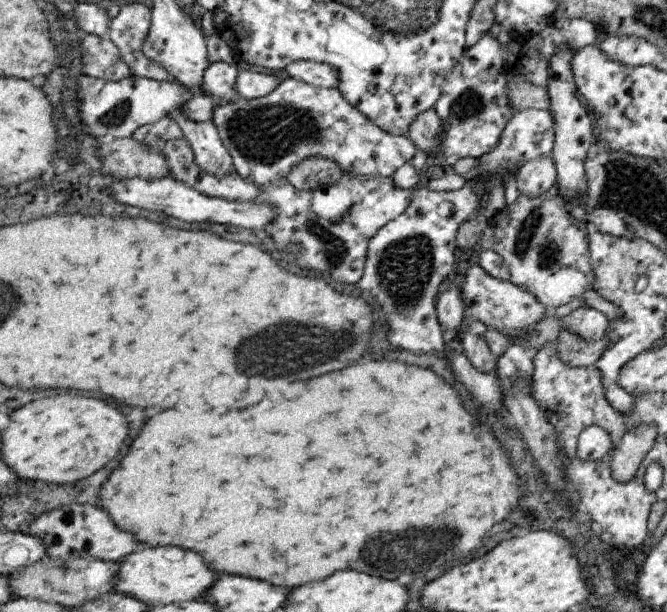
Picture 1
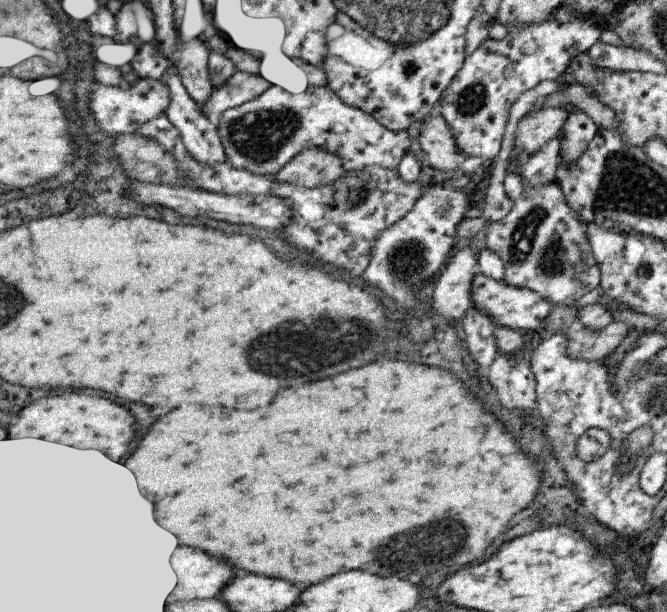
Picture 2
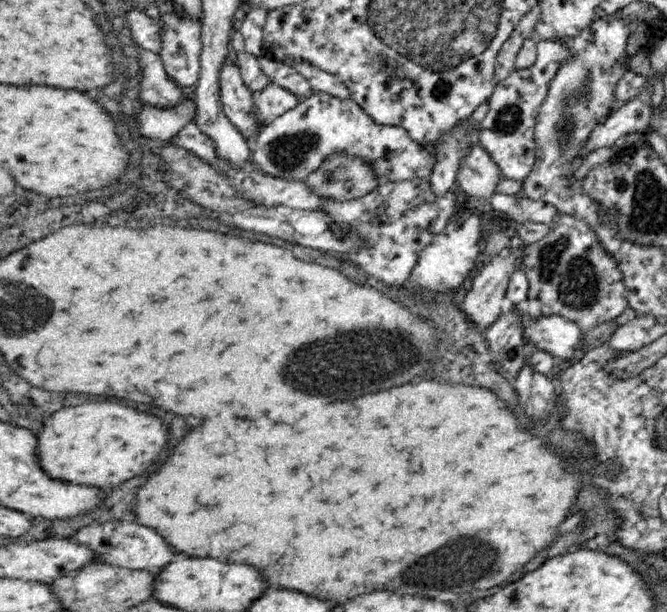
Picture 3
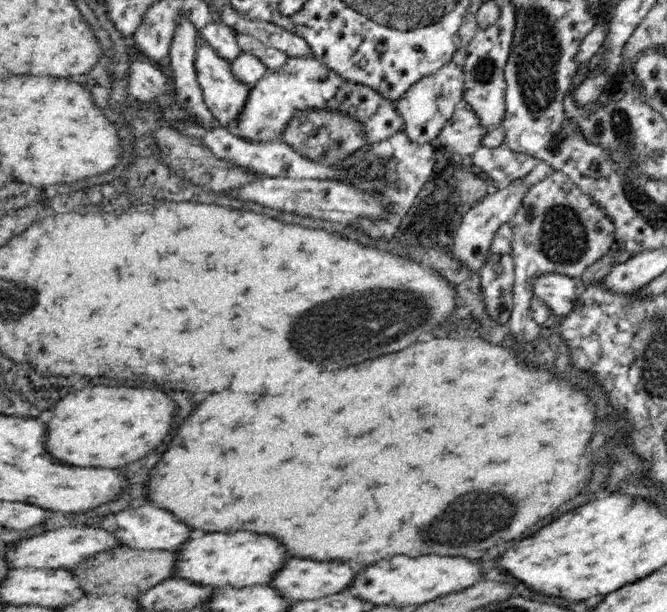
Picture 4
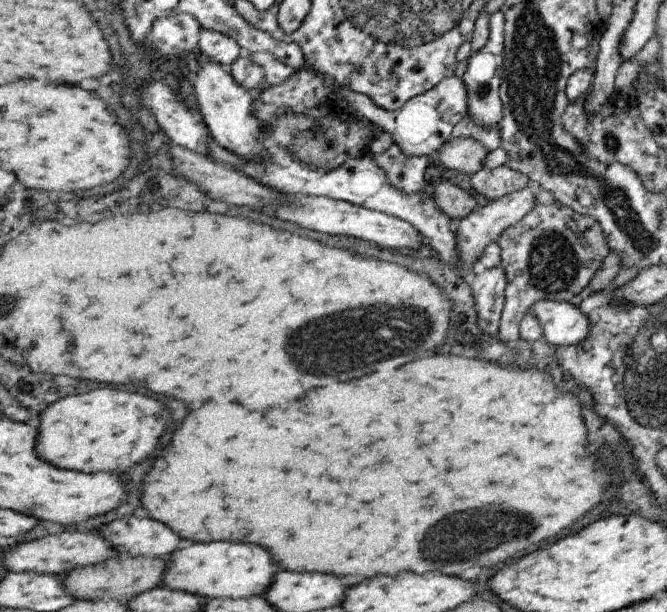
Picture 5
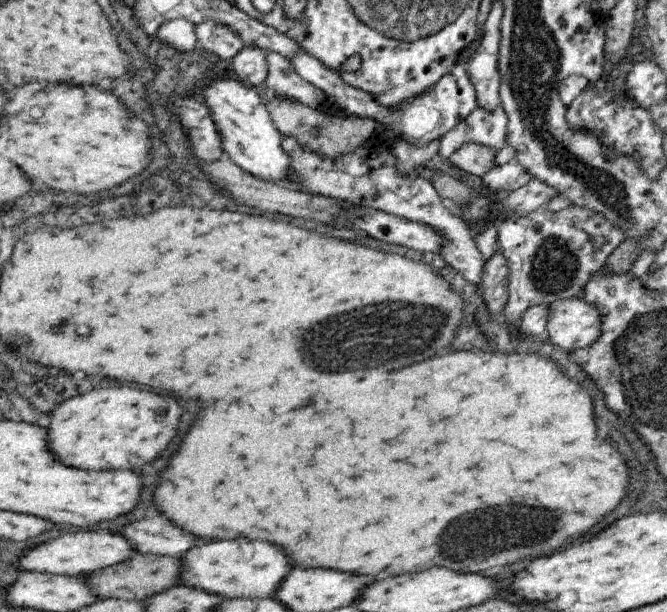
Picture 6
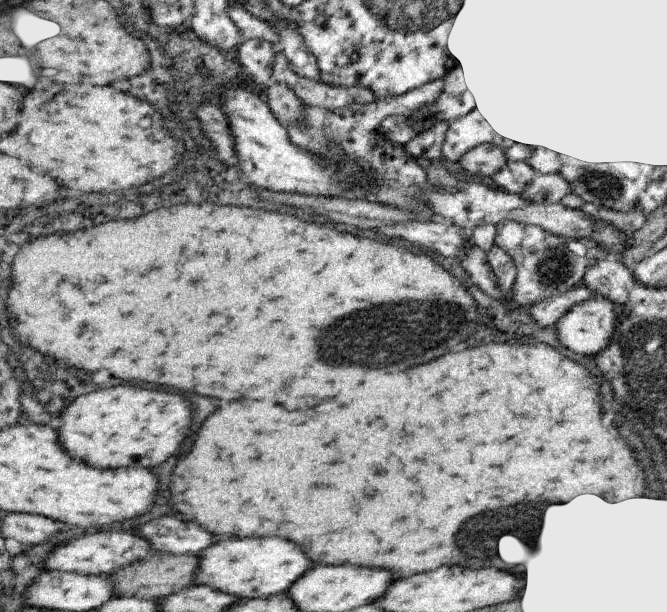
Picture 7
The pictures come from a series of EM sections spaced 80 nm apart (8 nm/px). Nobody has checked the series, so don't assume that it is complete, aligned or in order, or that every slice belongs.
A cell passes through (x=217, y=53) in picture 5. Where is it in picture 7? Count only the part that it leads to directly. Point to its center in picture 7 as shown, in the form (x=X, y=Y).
(x=212, y=21)

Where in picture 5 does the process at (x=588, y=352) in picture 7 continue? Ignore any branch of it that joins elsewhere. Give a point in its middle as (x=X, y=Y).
(x=561, y=323)

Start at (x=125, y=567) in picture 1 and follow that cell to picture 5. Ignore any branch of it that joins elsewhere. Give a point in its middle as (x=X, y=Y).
(x=212, y=570)

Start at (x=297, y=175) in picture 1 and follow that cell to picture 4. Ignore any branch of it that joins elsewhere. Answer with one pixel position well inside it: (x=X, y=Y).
(x=327, y=137)

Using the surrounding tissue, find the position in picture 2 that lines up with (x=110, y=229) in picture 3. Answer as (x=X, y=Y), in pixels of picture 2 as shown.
(x=82, y=219)

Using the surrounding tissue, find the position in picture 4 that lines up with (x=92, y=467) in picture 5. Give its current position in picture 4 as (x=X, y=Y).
(x=111, y=460)

